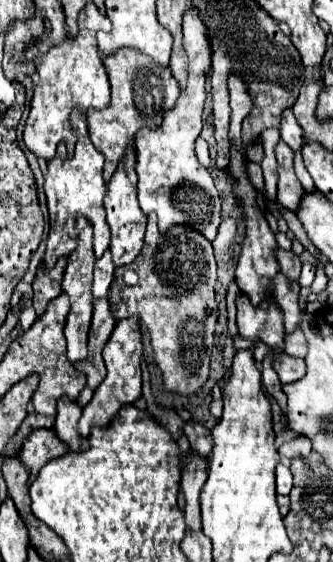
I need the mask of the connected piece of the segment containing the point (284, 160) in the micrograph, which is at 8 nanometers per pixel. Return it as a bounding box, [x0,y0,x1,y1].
[275,140,305,210]

